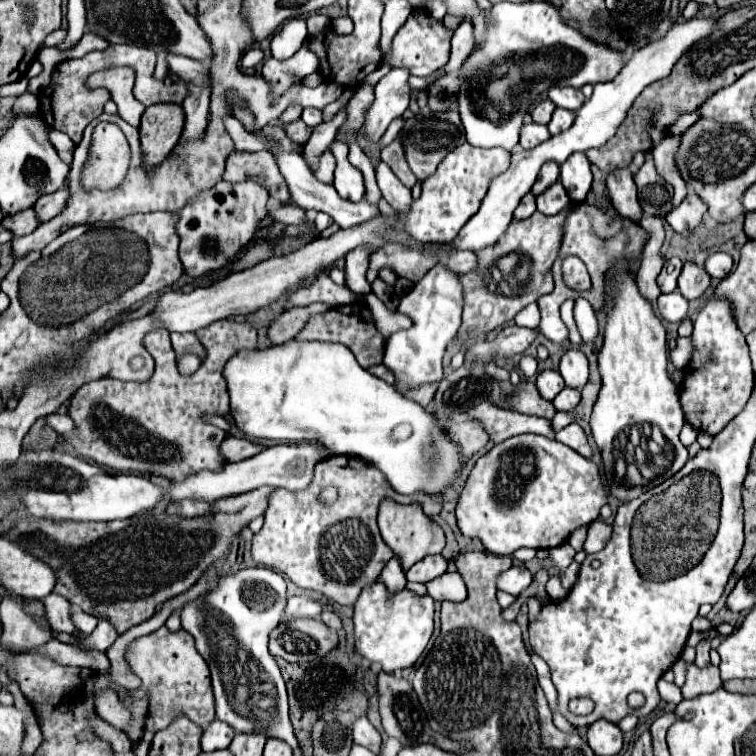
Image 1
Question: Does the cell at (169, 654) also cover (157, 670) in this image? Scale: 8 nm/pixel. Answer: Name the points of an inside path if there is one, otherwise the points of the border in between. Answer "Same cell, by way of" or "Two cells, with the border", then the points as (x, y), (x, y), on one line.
Same cell, by way of (161, 661)

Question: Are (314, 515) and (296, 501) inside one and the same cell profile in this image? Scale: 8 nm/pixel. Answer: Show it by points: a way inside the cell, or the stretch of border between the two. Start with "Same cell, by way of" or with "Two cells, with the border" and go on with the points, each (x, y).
Same cell, by way of (302, 515)

